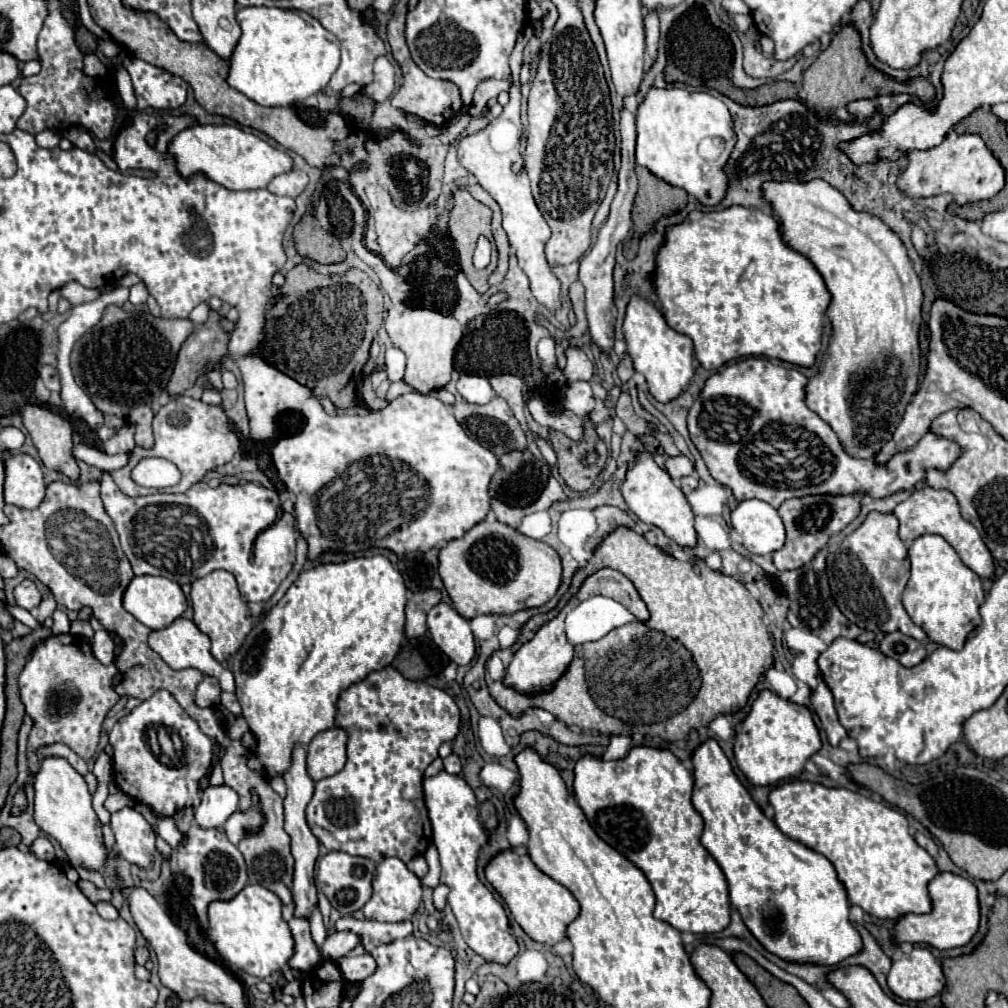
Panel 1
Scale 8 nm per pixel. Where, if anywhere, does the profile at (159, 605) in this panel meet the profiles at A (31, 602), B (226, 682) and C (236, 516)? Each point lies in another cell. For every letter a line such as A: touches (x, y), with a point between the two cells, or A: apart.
A: apart
B: touches (168, 625)
C: touches (160, 575)

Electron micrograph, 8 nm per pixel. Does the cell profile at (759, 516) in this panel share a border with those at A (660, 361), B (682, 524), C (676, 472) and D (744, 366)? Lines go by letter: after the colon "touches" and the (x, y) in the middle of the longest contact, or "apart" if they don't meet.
A: apart
B: apart
C: apart
D: touches (760, 499)

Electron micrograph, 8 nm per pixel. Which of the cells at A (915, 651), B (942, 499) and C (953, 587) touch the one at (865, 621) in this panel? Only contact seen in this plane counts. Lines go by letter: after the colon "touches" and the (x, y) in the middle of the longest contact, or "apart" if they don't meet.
A: touches (906, 635)
B: touches (898, 530)
C: touches (902, 595)

